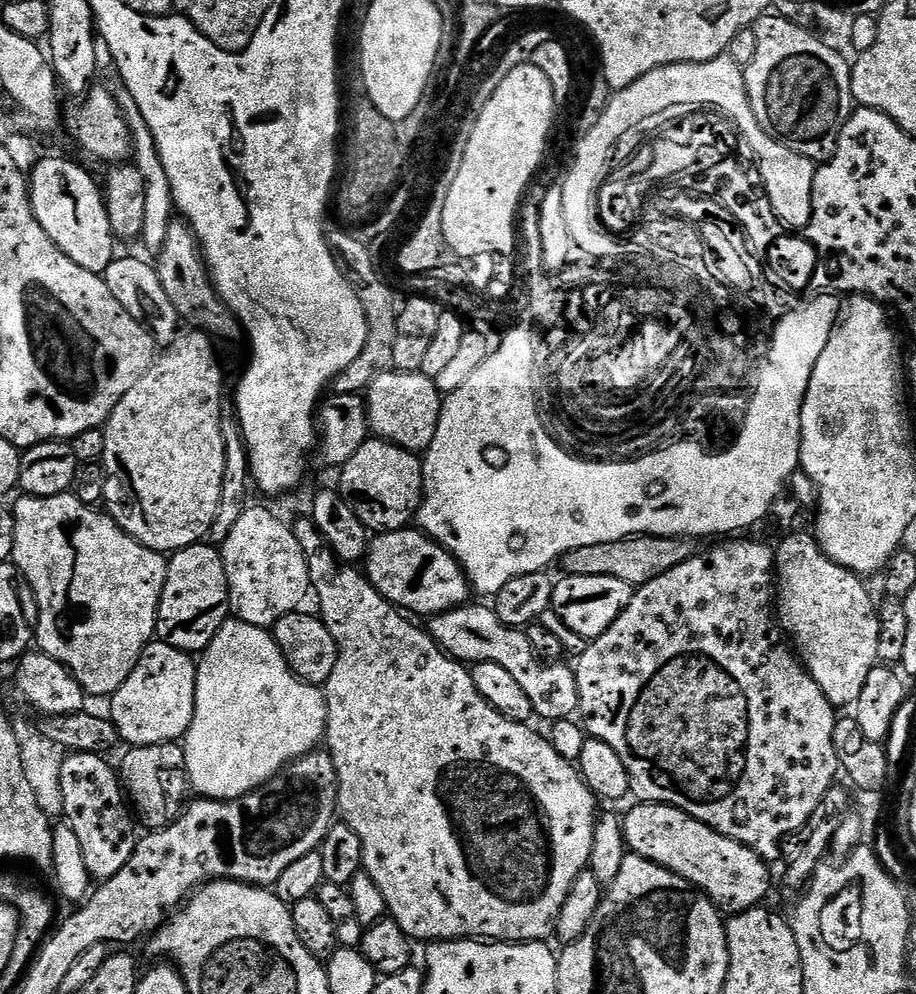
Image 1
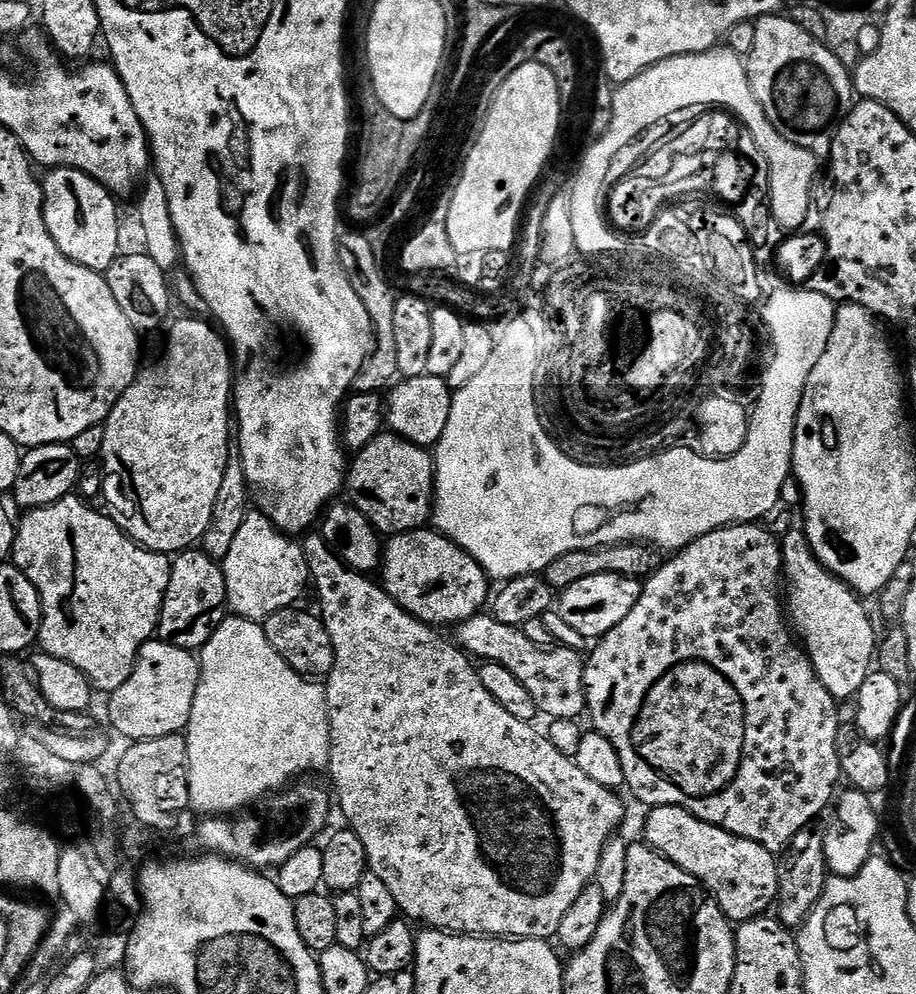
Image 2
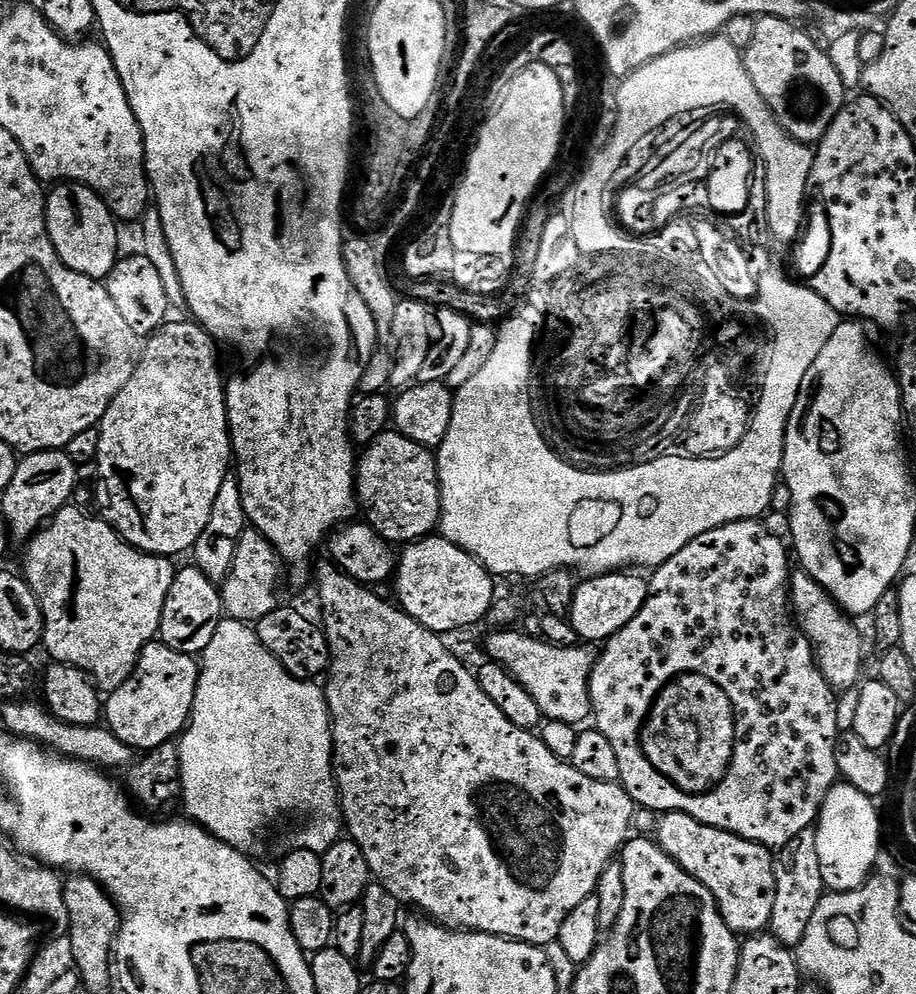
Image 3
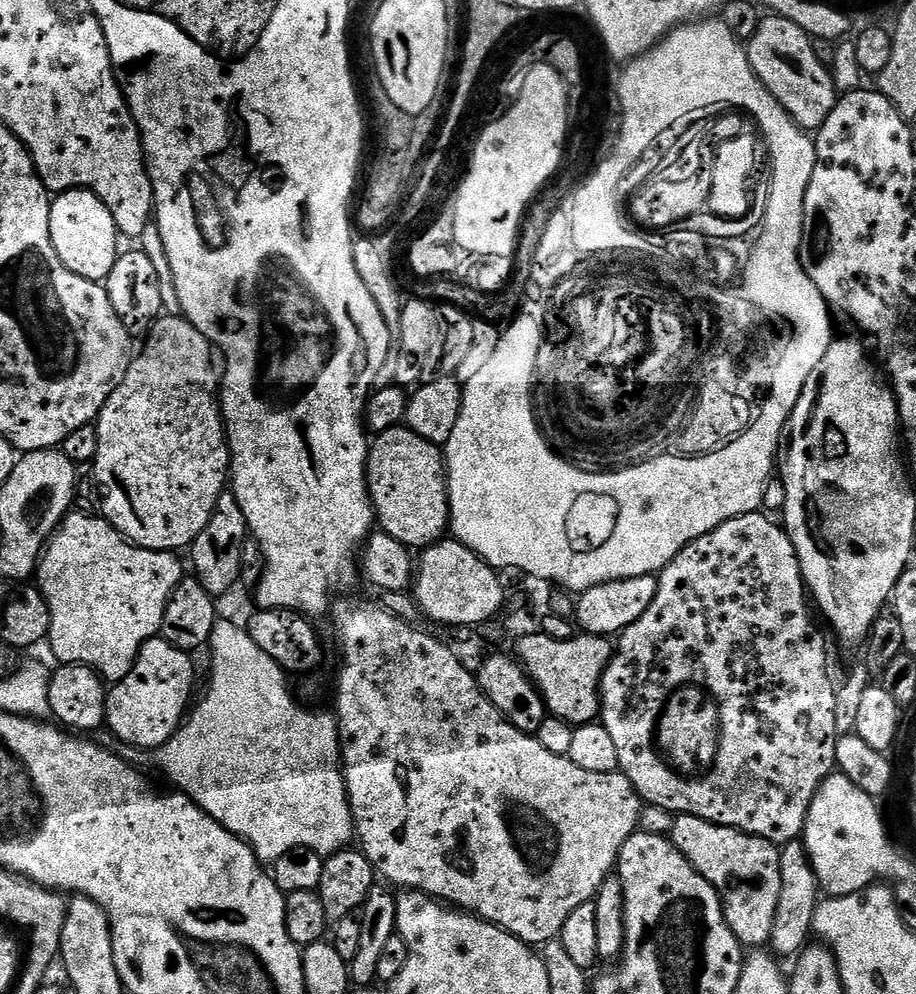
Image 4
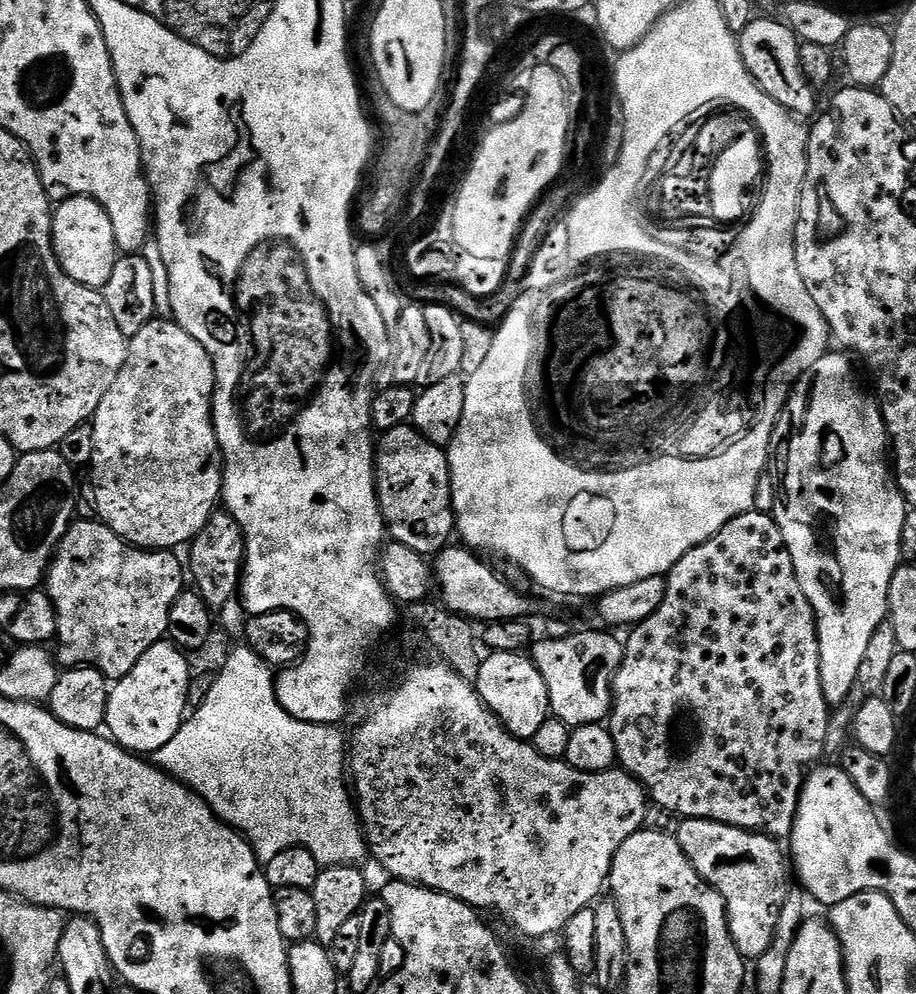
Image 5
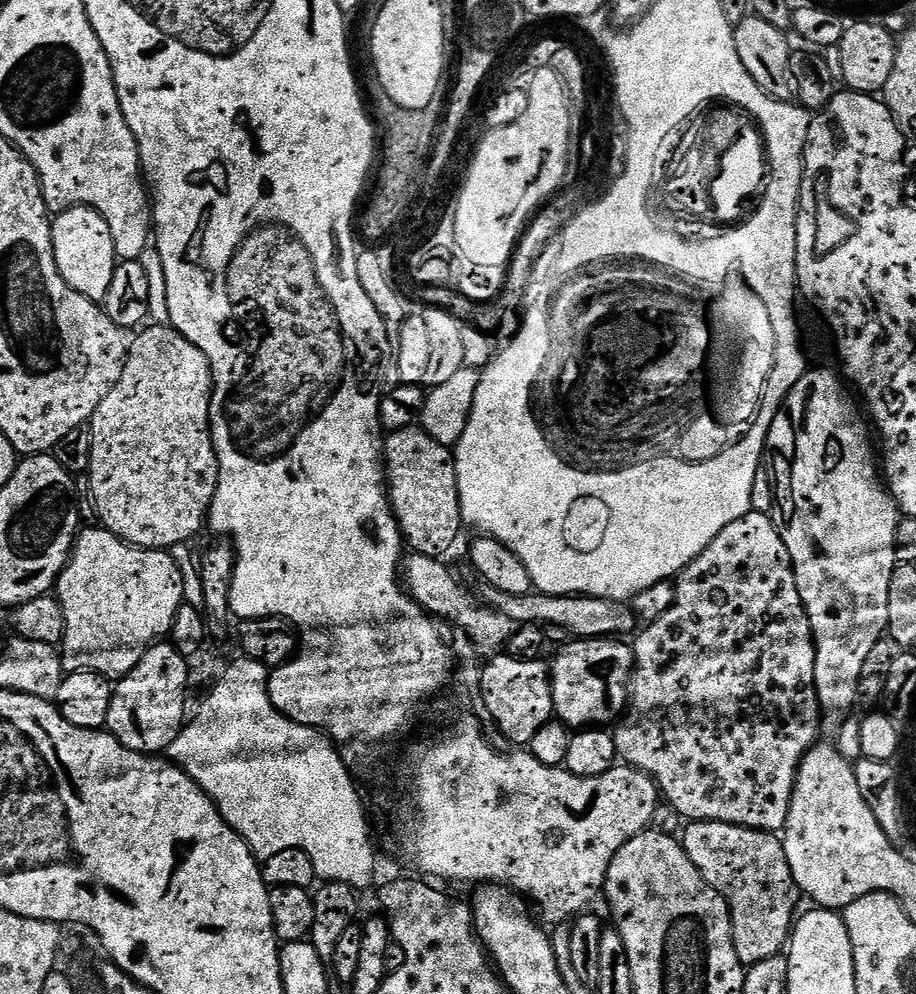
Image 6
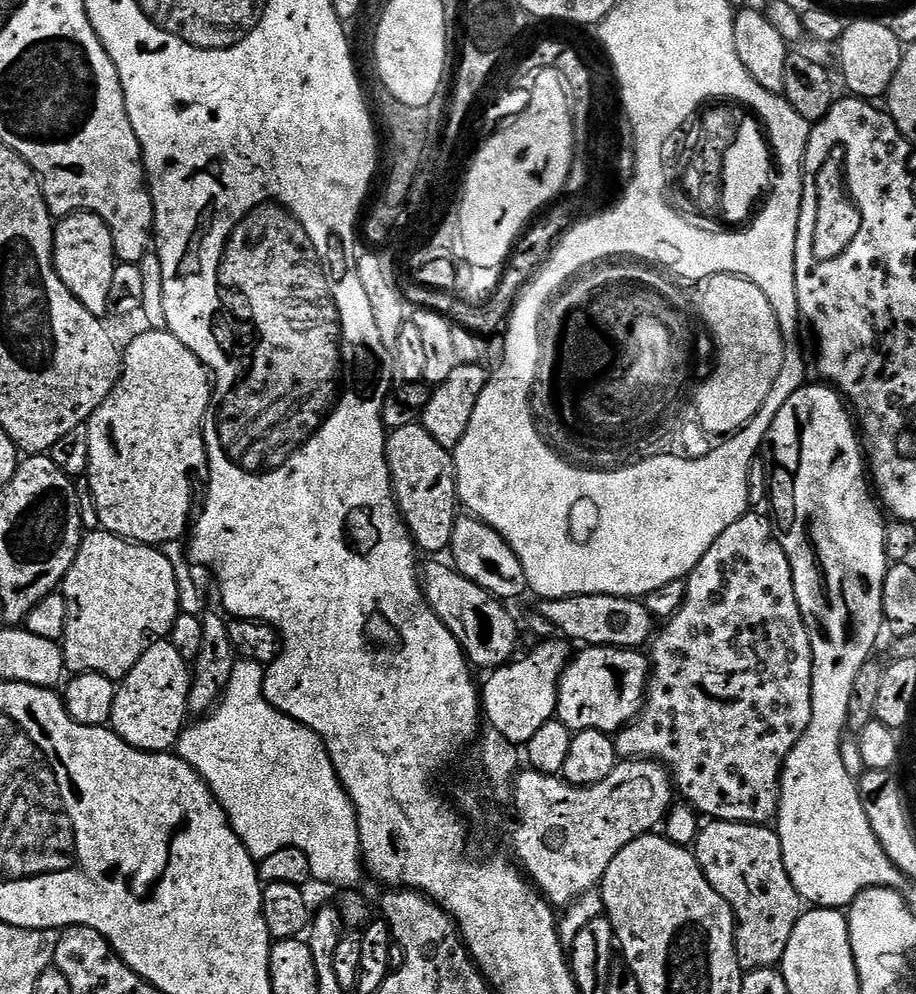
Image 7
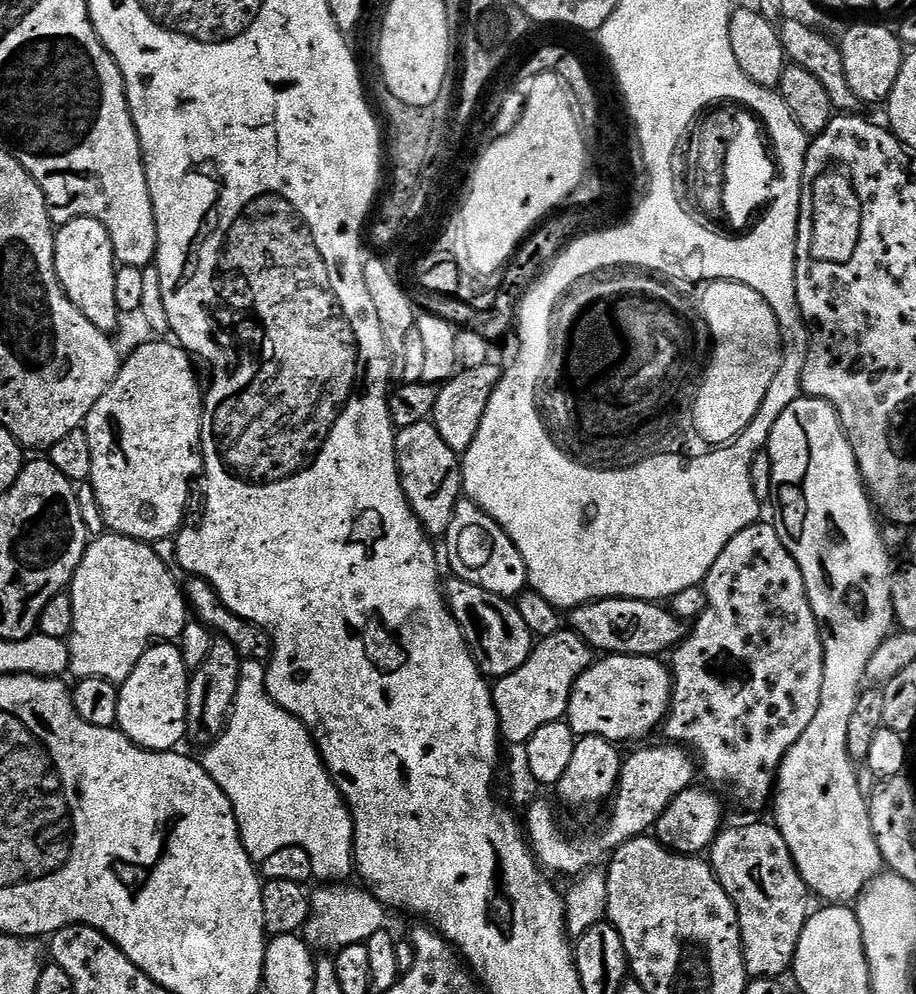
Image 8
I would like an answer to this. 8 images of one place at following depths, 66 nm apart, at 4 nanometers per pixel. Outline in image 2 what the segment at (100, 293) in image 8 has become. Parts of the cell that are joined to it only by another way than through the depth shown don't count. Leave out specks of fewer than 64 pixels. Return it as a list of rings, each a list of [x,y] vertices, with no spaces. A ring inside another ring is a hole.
[[[53,168],[43,177],[44,217],[50,238],[58,242],[58,250],[74,262],[101,274],[121,255],[120,216],[116,213],[117,197],[105,190],[82,170]]]

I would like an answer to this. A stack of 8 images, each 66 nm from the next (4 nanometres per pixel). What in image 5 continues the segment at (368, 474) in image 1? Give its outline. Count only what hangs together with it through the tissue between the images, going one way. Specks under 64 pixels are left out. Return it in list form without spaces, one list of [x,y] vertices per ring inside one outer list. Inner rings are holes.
[[[408,424],[383,433],[379,439],[374,448],[376,497],[387,535],[397,544],[410,546],[420,556],[435,557],[453,543],[456,532],[447,451]]]

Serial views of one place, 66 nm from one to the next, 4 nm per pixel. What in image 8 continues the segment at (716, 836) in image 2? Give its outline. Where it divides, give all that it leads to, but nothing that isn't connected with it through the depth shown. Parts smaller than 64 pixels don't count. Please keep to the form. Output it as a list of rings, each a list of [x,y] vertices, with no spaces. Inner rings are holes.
[[[771,823],[727,828],[710,845],[710,867],[716,881],[736,907],[736,927],[740,929],[744,970],[749,977],[758,978],[767,973],[768,965],[779,964],[780,954],[791,956],[796,952],[810,907],[804,901],[804,882],[796,873],[796,866],[784,847],[784,839]]]

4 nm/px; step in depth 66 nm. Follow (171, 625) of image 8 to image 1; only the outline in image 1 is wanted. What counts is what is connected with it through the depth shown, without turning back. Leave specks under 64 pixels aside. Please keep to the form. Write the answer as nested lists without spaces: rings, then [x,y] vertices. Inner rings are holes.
[[[71,494],[62,496],[29,496],[21,495],[21,500],[14,504],[14,546],[12,547],[11,563],[26,578],[26,582],[32,587],[32,593],[36,595],[36,605],[40,613],[36,623],[35,643],[39,651],[45,652],[50,658],[62,662],[72,671],[72,677],[82,686],[85,697],[90,695],[104,695],[111,697],[130,678],[134,666],[138,666],[140,656],[149,644],[153,643],[156,634],[156,619],[158,618],[158,606],[162,598],[162,586],[166,586],[166,570],[168,560],[163,555],[146,546],[142,546],[135,538],[124,531],[107,511],[99,512],[99,507],[84,504]]]

